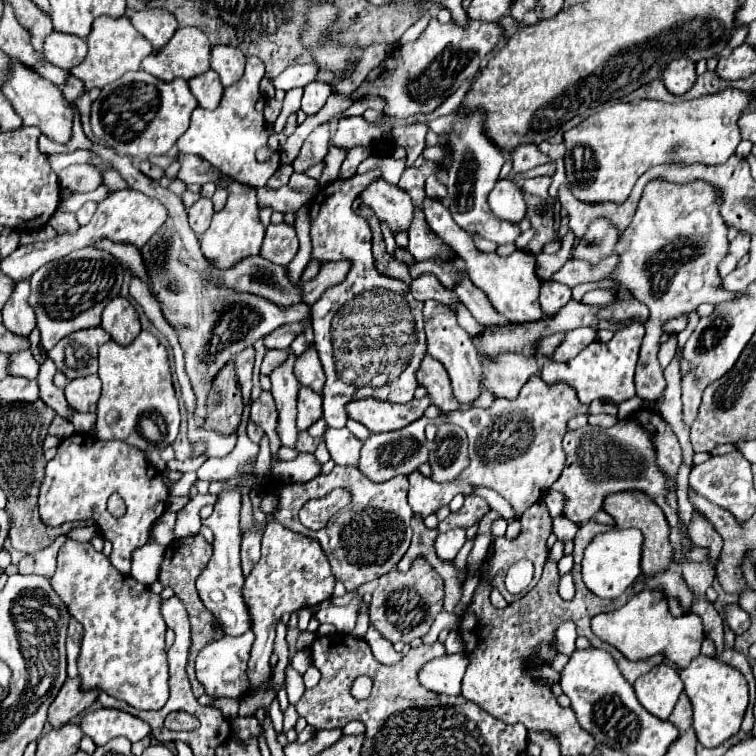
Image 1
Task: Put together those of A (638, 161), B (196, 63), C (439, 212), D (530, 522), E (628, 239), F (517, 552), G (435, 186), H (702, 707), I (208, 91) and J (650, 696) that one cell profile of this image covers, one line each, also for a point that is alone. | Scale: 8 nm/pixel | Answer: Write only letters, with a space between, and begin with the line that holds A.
A
B
C
D F
E
G
H
I
J

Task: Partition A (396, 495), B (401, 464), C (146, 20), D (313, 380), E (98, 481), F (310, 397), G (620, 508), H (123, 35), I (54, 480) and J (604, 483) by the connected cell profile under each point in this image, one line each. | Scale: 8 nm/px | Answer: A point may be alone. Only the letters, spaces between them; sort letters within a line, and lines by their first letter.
A
B
C
D
E I
F
G
H
J

